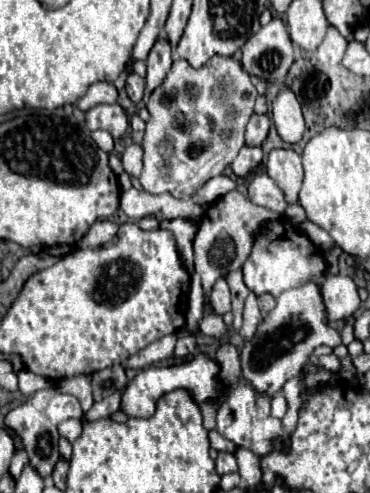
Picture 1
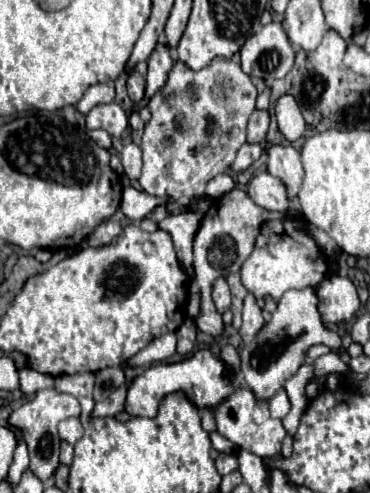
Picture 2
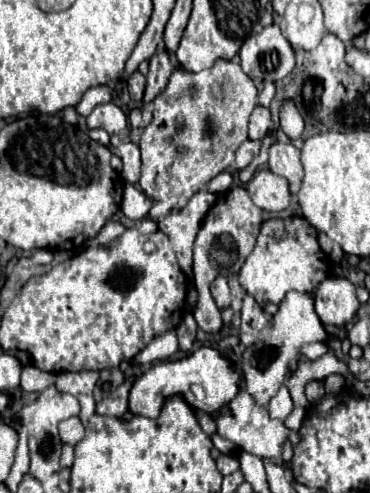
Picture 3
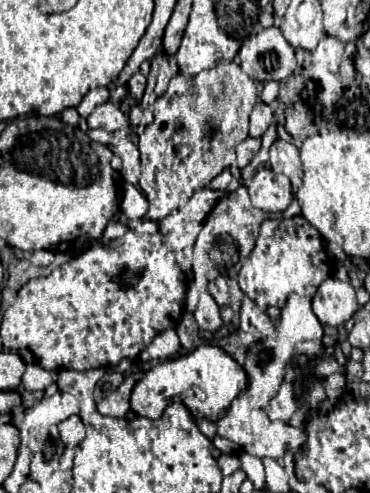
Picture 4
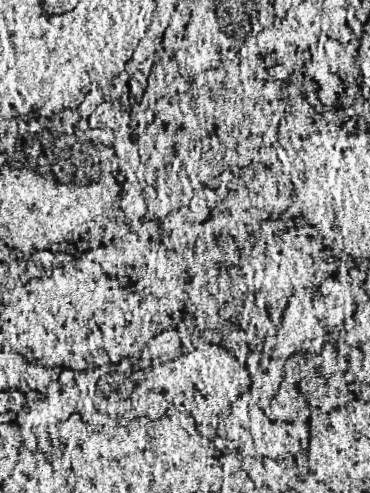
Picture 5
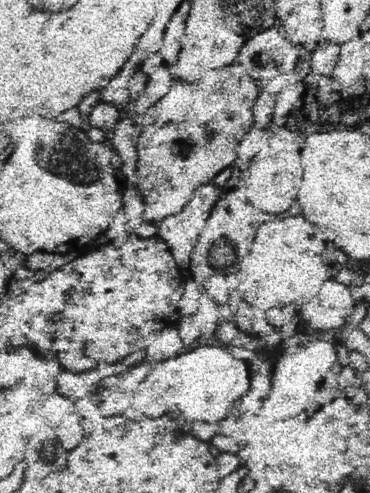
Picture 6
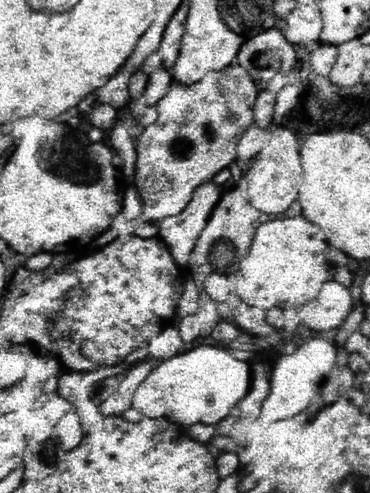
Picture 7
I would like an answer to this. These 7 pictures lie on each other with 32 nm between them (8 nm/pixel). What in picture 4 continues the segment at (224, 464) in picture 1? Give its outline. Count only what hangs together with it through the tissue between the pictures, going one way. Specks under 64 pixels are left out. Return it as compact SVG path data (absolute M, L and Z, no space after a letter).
M222 454L216 462L218 462L218 468L222 470L224 476L228 476L228 474L232 474L232 472L236 472L240 468L240 458L238 456L226 456L226 454Z

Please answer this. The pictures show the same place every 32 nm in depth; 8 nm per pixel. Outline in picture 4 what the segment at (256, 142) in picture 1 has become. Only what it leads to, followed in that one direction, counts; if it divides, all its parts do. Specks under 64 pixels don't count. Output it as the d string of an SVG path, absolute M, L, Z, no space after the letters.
M258 102L252 110L252 116L250 116L250 136L260 138L268 130L268 126L272 122L272 116L274 116L272 106L266 106L266 104Z

